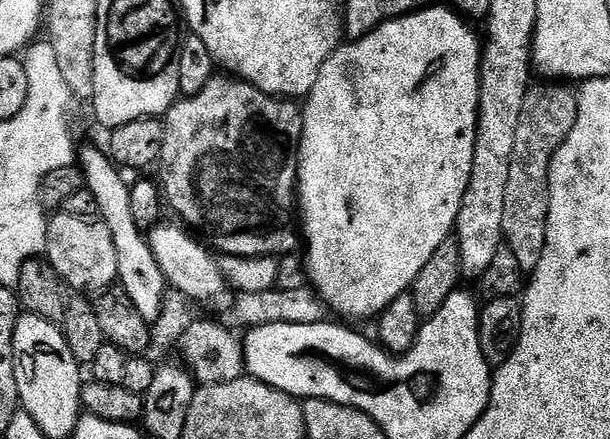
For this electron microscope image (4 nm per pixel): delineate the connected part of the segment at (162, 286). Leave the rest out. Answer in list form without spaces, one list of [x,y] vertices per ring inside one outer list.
[[[97,147],[80,148],[79,163],[85,172],[85,186],[91,193],[95,193],[97,215],[101,222],[107,225],[107,229],[111,229],[111,237],[115,237],[115,257],[119,257],[117,277],[120,286],[124,287],[127,297],[131,297],[133,308],[153,325],[161,315],[167,284],[151,253],[148,238],[141,232],[139,225],[135,225],[135,216],[131,213],[130,184],[125,183],[124,177],[121,176],[124,174],[112,158],[102,148],[101,151]]]

